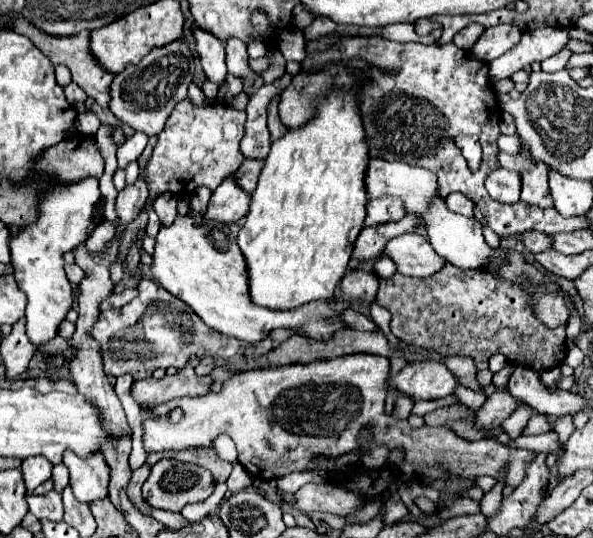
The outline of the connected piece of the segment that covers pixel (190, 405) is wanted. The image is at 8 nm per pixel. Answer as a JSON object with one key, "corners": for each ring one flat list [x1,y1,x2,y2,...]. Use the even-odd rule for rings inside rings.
{"corners":[[353,354,353,356,339,356,337,360,319,360,317,364,293,364,285,368,267,368,267,370,255,370,255,372,243,372,235,374,229,380,223,382,221,392,207,392,199,398,173,398,169,402,163,402,159,406,153,406,151,412,143,416,143,448,145,452,163,452,163,450,187,450,187,448,213,448,213,440,219,434,227,434,233,438,239,462,241,466,259,480,271,480,281,478,295,470,313,470,319,468,315,464,315,458,319,460,337,460,343,454,367,450,369,442,361,440,359,434,363,428,369,428,373,434,375,446,387,446,389,450,403,448,405,460,419,466,437,466,445,468,447,472,453,472,461,478,475,480,479,476,501,476,501,466,507,462,507,484,517,486,521,484,525,476,525,464,535,456,531,450,521,448,509,448,505,444,499,444,495,440,479,440,479,442,467,442,461,440,455,432,449,432,449,428,441,426,421,426,411,428,403,420,395,420,385,414,385,396,387,396,387,378,391,374,389,360,385,356,375,354],[181,408,183,416,179,422,169,420,169,412]]}

